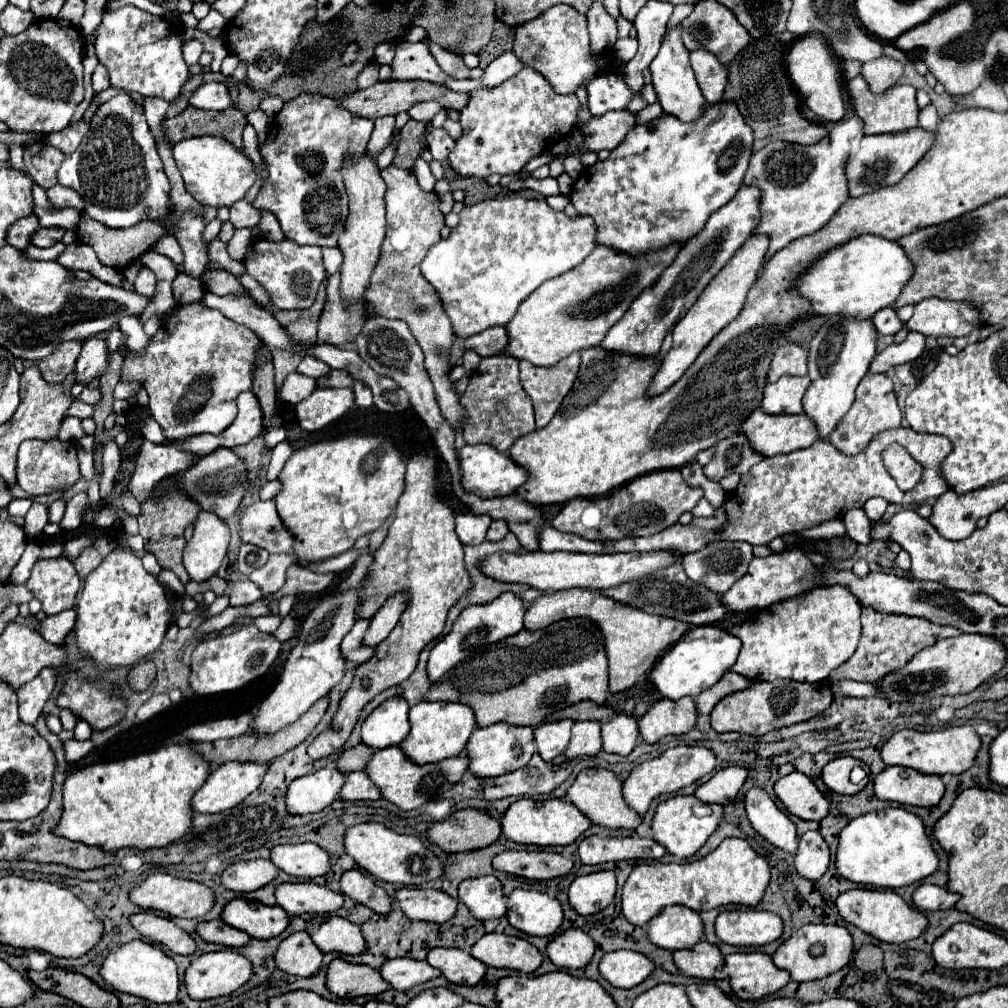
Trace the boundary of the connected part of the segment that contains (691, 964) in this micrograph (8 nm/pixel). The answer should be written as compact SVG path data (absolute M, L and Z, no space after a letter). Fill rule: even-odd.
M699 941L691 949L673 951L673 961L683 975L697 979L727 979L719 975L719 971L723 969L721 951L717 949L717 945L711 945L707 941Z

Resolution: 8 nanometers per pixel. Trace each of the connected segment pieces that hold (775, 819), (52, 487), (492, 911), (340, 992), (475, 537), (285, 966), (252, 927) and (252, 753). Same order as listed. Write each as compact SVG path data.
M749 789L745 793L745 811L747 819L753 825L753 829L773 843L775 847L795 853L797 851L797 831L795 825L789 821L789 817L769 799L769 795L763 789Z
M23 441L17 453L17 483L29 495L49 495L57 489L65 491L79 479L79 461L75 453L75 445L69 441Z
M495 875L465 879L459 885L459 899L467 905L471 915L479 919L499 919L505 915L505 897Z
M341 957L333 959L327 967L327 989L341 999L355 999L359 995L379 995L389 985L369 965L347 963Z
M465 513L465 515L457 515L455 523L457 523L459 541L463 545L479 545L485 539L485 533L487 533L487 527L491 523L491 517Z
M305 931L291 933L283 939L275 953L275 965L295 977L311 977L321 967L323 953L315 947Z
M237 897L223 907L221 921L243 929L253 939L271 939L287 927L289 915L277 905L269 907L259 901Z
M329 697L319 699L307 713L303 713L303 717L299 717L297 721L293 721L289 727L283 727L275 733L269 735L257 735L257 733L245 733L241 737L233 737L233 739L219 739L213 743L195 743L195 751L201 753L207 761L211 761L211 765L223 765L227 761L257 761L257 763L271 763L275 757L283 755L285 751L297 747L299 743L303 743L313 729L317 727L317 723L323 719L325 711L329 707Z

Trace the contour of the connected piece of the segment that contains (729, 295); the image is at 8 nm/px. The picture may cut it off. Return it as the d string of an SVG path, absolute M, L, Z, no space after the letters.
M755 235L751 237L735 255L733 259L721 269L721 273L717 273L717 277L707 285L707 289L699 295L697 303L685 313L685 317L675 325L673 329L673 347L671 351L663 357L661 369L657 371L655 379L649 385L649 393L657 395L663 393L665 389L669 389L689 367L691 363L697 359L697 355L701 353L701 349L731 321L739 315L739 311L745 305L745 297L751 289L751 285L757 279L759 269L765 263L765 255L769 249L769 237L763 235Z

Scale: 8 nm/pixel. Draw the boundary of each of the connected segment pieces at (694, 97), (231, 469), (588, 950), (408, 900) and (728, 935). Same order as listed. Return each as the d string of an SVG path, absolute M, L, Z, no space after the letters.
M681 25L671 27L663 39L661 39L661 49L657 57L649 65L651 77L653 77L653 87L657 93L657 101L663 107L663 113L675 115L681 121L693 121L695 117L701 115L701 109L705 107L705 99L697 87L697 81L693 77L693 69L689 65L689 51L685 49L681 41Z
M215 449L215 453L209 453L201 457L191 469L179 473L181 475L181 487L187 491L191 499L195 499L203 511L211 511L219 515L221 519L229 519L237 513L243 495L247 493L249 479L247 479L247 465L243 459L235 455L233 449Z
M575 927L565 929L547 943L549 959L561 969L581 969L595 953L593 939Z
M403 887L395 891L399 909L417 921L443 923L455 915L457 901L439 889L411 889Z
M737 909L721 911L715 919L715 935L729 945L765 945L779 939L783 933L783 923L775 913L757 909Z

